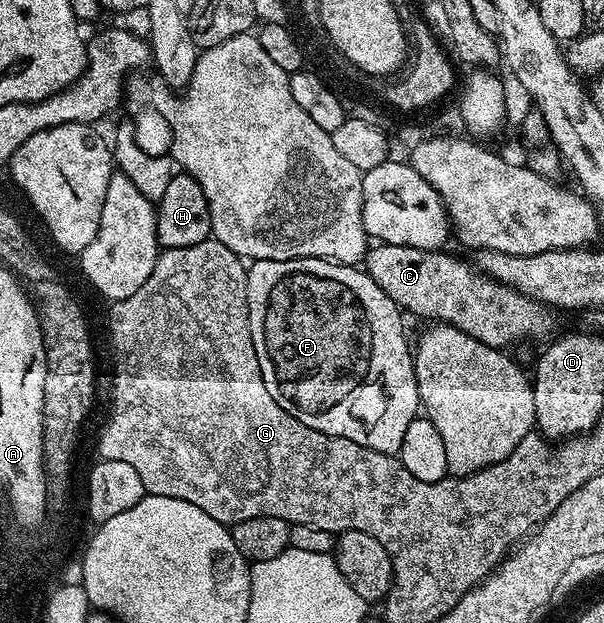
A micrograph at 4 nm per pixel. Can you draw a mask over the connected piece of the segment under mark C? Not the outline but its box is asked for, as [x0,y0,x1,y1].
[363,242,549,349]

